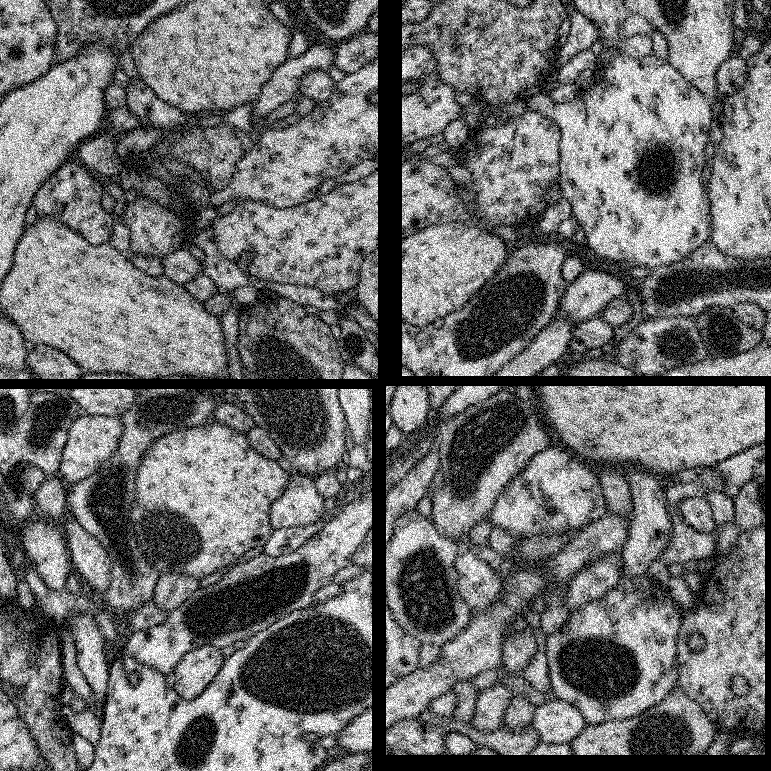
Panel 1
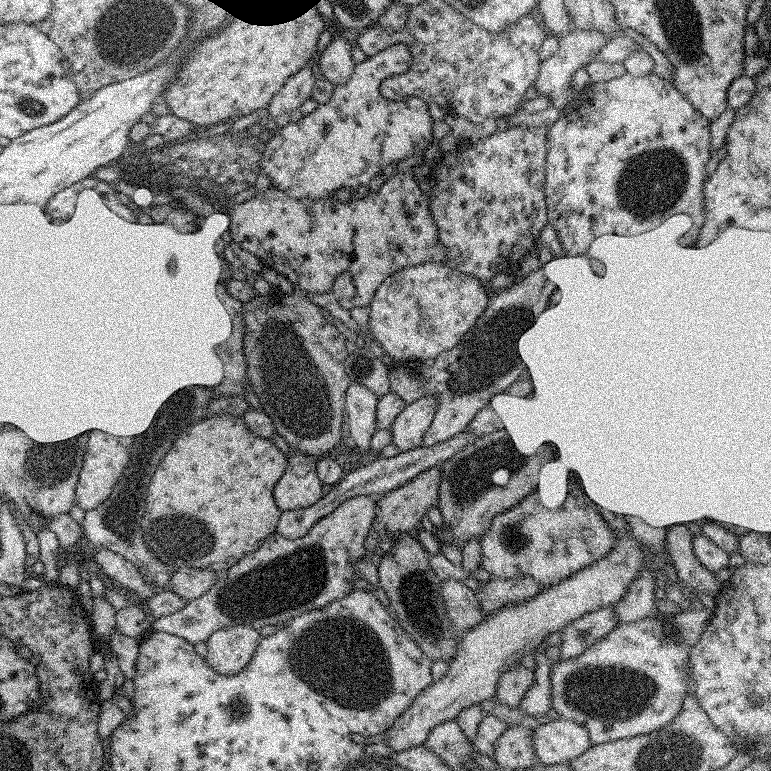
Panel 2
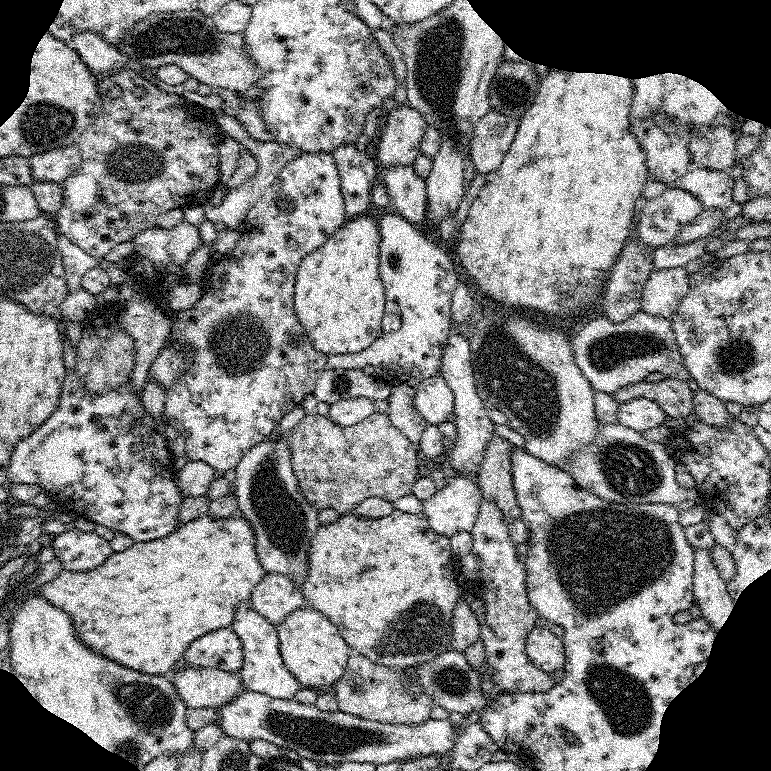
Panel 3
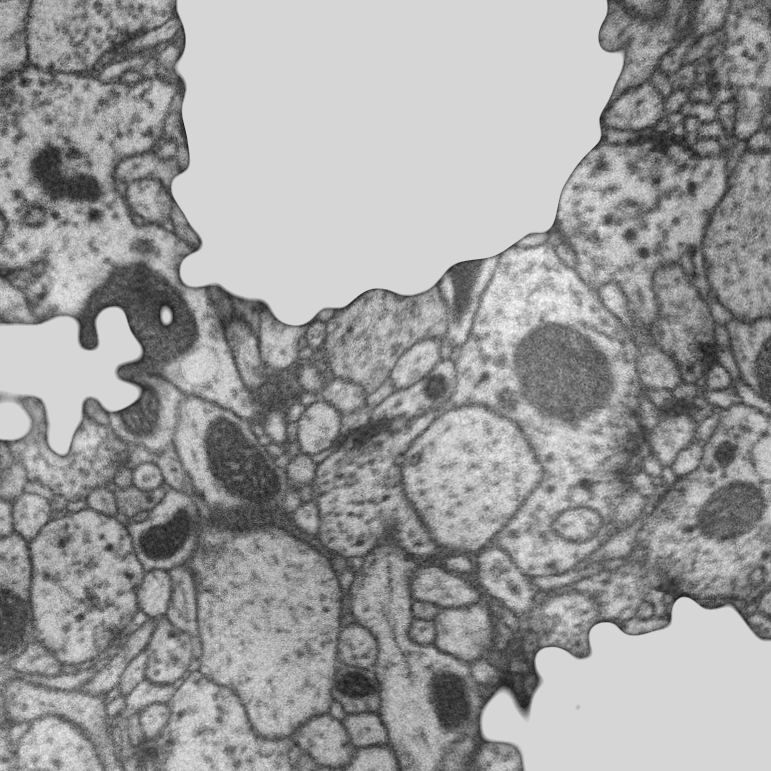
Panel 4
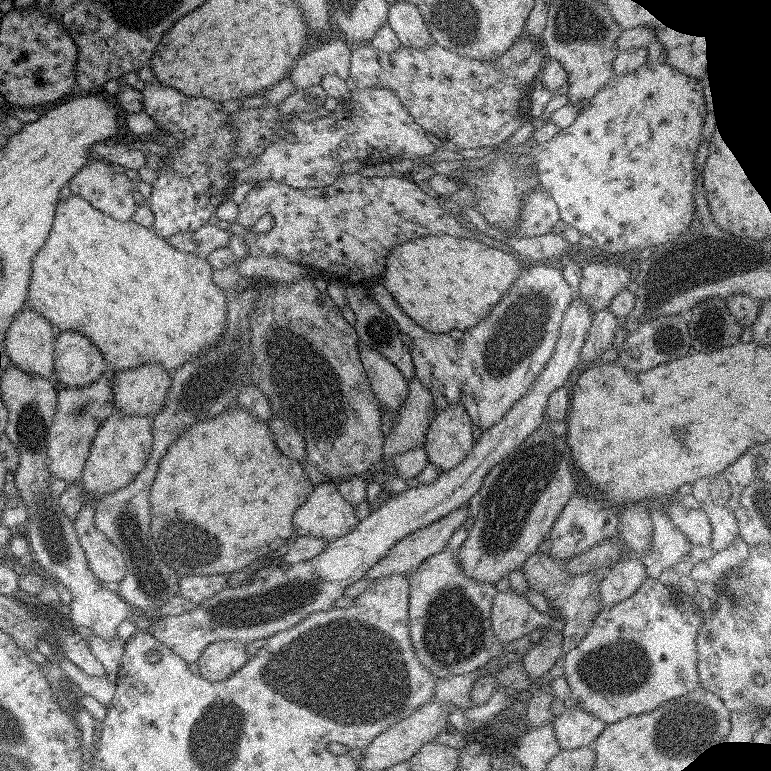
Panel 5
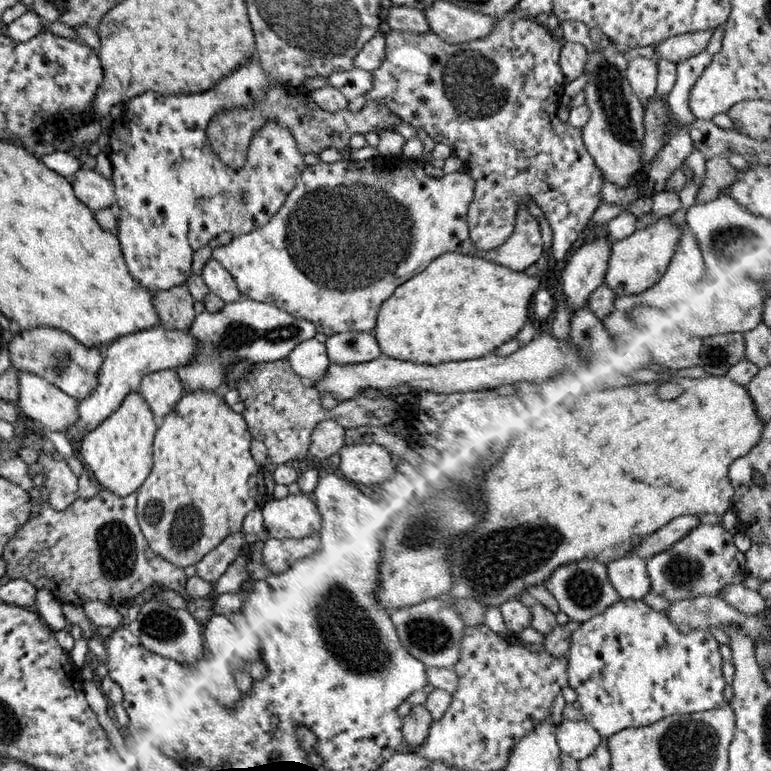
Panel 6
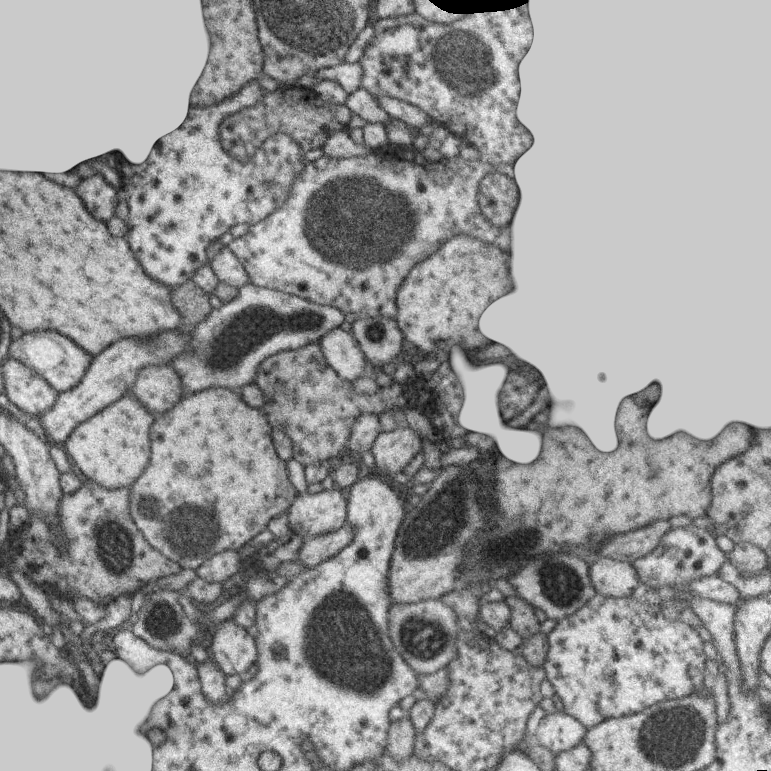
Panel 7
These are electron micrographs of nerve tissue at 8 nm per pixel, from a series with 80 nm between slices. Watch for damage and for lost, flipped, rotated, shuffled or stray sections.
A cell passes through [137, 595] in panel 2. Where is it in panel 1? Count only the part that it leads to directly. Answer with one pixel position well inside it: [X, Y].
[86, 556]

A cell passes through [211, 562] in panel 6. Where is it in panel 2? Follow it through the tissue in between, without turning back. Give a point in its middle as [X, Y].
[189, 583]

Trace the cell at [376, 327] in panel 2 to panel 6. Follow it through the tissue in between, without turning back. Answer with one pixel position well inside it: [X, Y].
[457, 308]

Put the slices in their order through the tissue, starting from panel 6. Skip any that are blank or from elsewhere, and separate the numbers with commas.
6, 7, 4, 3, 5, 1, 2

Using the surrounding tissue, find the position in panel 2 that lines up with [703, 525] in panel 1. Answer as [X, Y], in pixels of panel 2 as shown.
[711, 565]

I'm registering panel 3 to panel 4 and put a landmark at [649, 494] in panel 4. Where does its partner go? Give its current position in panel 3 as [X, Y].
[216, 208]

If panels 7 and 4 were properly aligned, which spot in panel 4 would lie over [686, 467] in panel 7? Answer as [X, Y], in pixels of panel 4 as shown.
[243, 662]

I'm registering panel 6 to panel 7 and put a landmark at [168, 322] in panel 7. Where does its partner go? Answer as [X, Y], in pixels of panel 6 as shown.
[160, 326]

